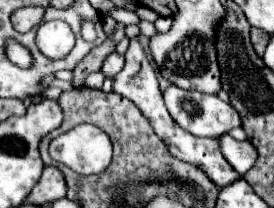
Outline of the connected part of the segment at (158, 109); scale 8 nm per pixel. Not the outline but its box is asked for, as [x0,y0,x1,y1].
[112,38,242,188]

